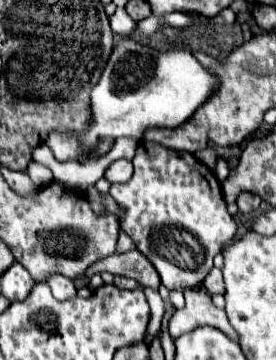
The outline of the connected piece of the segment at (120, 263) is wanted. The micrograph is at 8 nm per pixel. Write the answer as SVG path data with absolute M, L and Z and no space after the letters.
M131 250L125 254L113 254L109 258L103 258L103 260L95 262L93 266L89 266L89 270L85 270L85 276L91 278L93 274L103 274L103 272L111 272L113 276L133 278L141 286L159 288L157 270L153 270L153 266L149 266L149 260L139 250Z

